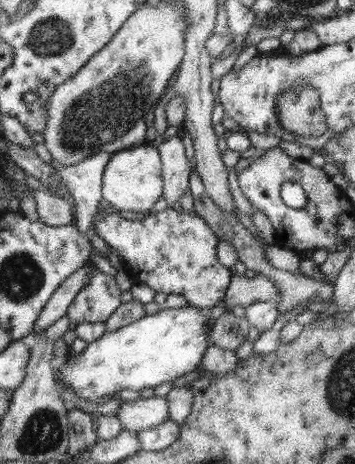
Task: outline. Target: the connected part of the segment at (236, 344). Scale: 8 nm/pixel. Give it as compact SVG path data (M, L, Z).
M232 312L220 315L212 326L214 346L237 351L248 340L251 325L245 317L236 317Z

